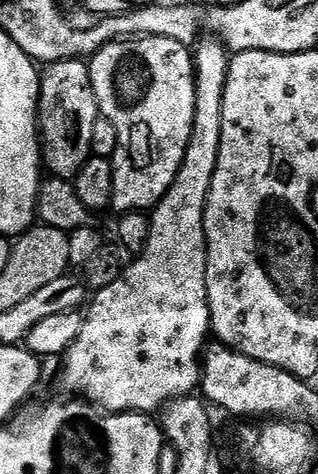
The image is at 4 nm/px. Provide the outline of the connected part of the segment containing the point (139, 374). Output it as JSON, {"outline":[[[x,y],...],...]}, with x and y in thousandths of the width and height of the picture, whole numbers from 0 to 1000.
{"outline":[[[632,82],[610,101],[610,133],[616,139],[616,213],[610,215],[610,266],[597,283],[597,300],[585,308],[585,333],[560,359],[550,384],[522,401],[516,416],[491,428],[472,462],[472,502],[450,532],[437,534],[390,572],[390,582],[371,586],[371,595],[346,595],[346,603],[311,610],[286,627],[283,639],[270,650],[270,673],[258,688],[258,705],[220,730],[220,738],[204,743],[195,753],[201,766],[201,819],[204,829],[223,831],[239,840],[261,840],[305,861],[324,861],[330,871],[343,869],[450,869],[456,873],[491,873],[513,863],[516,854],[553,844],[563,835],[601,835],[629,819],[629,789],[635,783],[635,753],[648,728],[660,717],[664,662],[654,652],[648,570],[654,513],[642,492],[642,432],[651,426],[654,403],[667,390],[667,369],[686,342],[686,316],[692,314],[692,293],[698,291],[698,207],[711,190],[711,165],[717,162],[717,139],[723,133],[723,112],[689,82]]]}

